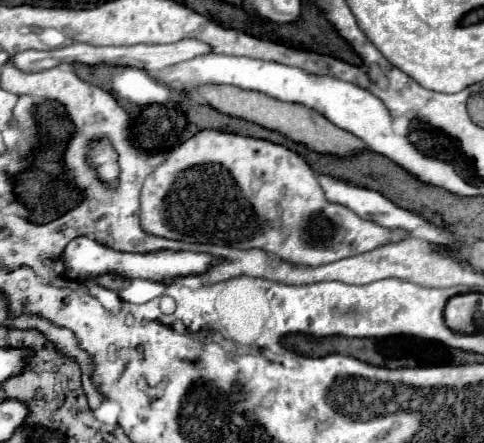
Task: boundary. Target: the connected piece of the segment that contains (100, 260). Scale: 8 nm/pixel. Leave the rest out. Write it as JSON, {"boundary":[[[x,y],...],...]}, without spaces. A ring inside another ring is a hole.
{"boundary":[[[75,237],[71,243],[67,243],[63,255],[61,255],[65,267],[73,273],[85,273],[85,275],[103,275],[103,273],[117,273],[121,277],[141,277],[149,281],[163,281],[163,279],[179,279],[187,275],[199,275],[207,271],[209,265],[217,263],[213,255],[207,253],[191,253],[191,251],[155,251],[155,253],[119,253],[111,247],[105,247],[89,237]]]}

